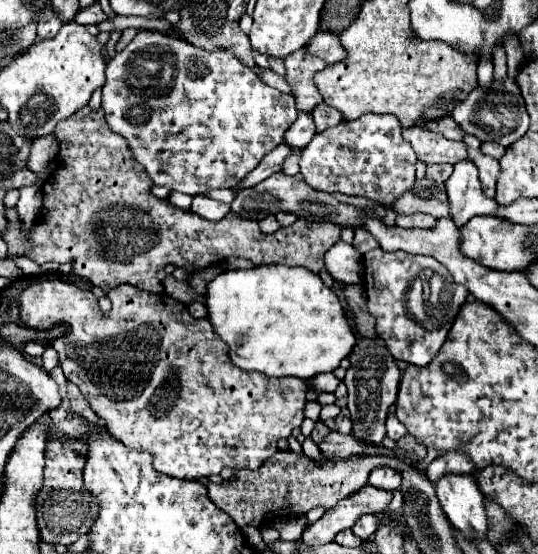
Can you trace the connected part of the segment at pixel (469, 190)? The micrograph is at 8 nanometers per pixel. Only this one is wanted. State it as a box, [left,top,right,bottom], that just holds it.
[446,159,498,229]

